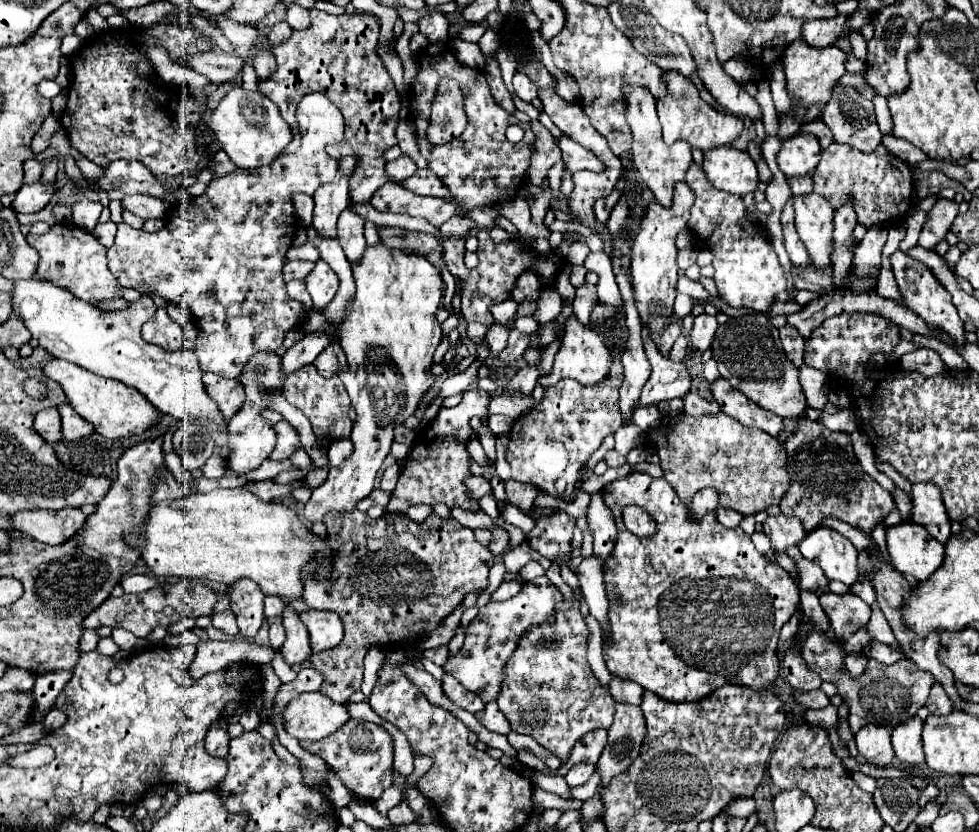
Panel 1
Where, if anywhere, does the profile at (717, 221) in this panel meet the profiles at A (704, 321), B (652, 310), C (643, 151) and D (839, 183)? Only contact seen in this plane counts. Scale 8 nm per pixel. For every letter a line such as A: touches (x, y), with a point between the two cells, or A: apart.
A: apart
B: touches (692, 205)
C: touches (687, 170)
D: apart

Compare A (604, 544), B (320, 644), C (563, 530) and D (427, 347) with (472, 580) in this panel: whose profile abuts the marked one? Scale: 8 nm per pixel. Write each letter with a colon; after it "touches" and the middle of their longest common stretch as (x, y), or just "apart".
A: apart
B: touches (342, 624)
C: apart
D: touches (337, 512)

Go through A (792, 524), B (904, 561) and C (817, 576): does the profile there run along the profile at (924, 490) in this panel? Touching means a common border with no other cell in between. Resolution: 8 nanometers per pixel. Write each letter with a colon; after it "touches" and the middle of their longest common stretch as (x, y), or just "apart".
A: apart
B: touches (928, 532)
C: apart

